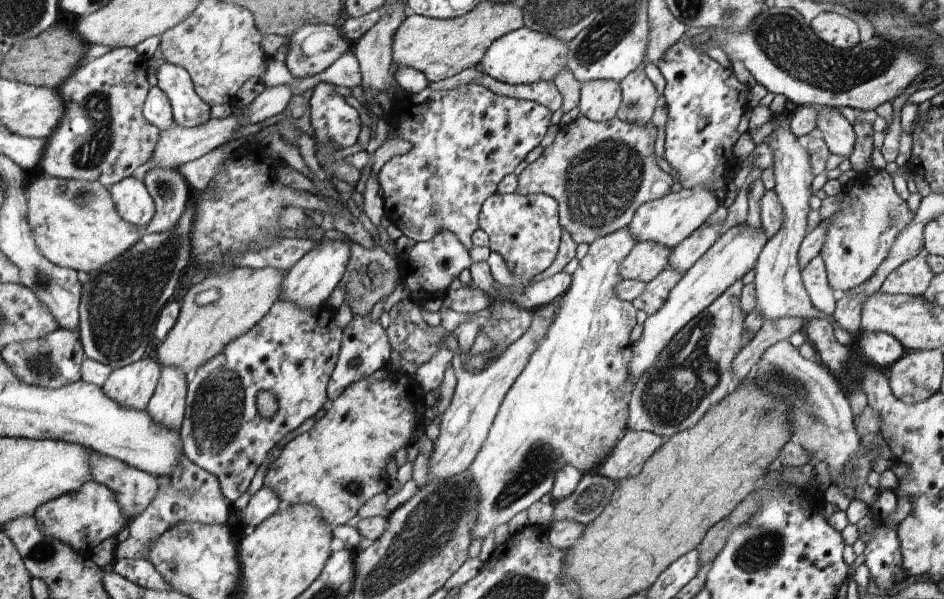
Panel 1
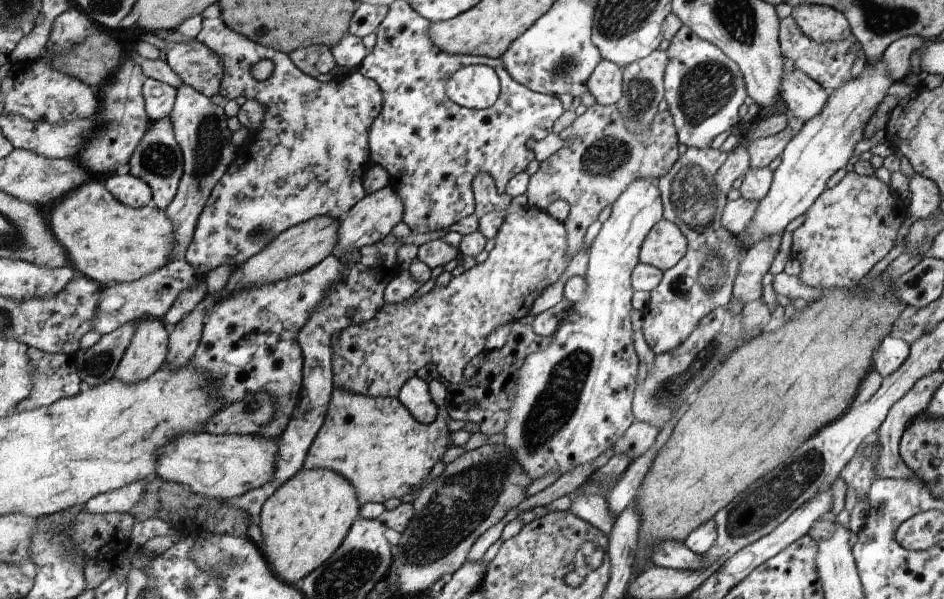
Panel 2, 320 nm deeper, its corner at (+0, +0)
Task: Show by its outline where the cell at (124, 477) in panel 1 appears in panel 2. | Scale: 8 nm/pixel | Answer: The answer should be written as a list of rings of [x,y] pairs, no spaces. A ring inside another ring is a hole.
[[[149,478],[132,482],[132,485],[124,486],[123,489],[100,494],[82,507],[90,513],[128,514],[142,500],[148,483]]]

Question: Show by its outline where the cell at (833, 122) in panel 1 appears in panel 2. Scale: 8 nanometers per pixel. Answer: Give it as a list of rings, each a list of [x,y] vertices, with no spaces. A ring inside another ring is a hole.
[[[795,69],[792,72],[782,74],[780,82],[780,94],[786,102],[788,111],[793,117],[805,122],[810,122],[822,112],[828,102],[829,91],[818,82],[810,79],[804,72]]]

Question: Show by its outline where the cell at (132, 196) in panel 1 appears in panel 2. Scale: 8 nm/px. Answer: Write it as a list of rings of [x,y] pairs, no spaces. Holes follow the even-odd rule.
[[[114,173],[104,178],[108,191],[123,203],[134,209],[148,207],[152,203],[154,192],[142,179],[135,178],[129,173],[125,176]]]

